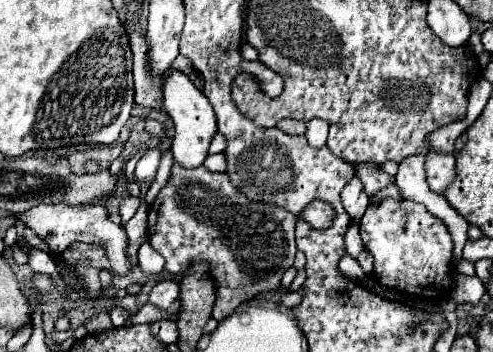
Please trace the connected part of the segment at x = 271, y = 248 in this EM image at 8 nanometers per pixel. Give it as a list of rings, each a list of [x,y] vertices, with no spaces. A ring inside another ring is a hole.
[[[175,162],[175,164],[173,164],[171,180],[169,180],[167,186],[159,192],[159,196],[155,198],[155,202],[153,202],[151,208],[153,208],[155,212],[149,212],[149,230],[147,230],[147,236],[149,236],[149,242],[153,244],[153,248],[165,258],[165,270],[167,270],[169,274],[173,274],[173,276],[181,276],[181,274],[185,274],[185,272],[191,268],[193,262],[203,262],[203,264],[207,264],[209,276],[213,278],[213,282],[217,284],[217,290],[219,290],[219,292],[217,292],[217,302],[215,302],[215,308],[213,308],[213,318],[217,318],[217,320],[223,320],[225,316],[229,316],[243,300],[249,300],[249,298],[253,298],[253,296],[257,296],[257,294],[261,294],[261,292],[277,290],[279,284],[281,284],[283,272],[285,272],[289,266],[293,266],[293,258],[295,258],[295,252],[297,252],[297,248],[295,248],[295,218],[293,218],[293,214],[289,214],[287,210],[277,208],[277,206],[269,206],[269,204],[261,204],[261,202],[257,202],[257,204],[255,204],[255,202],[249,202],[237,188],[231,186],[231,182],[229,182],[229,178],[227,178],[225,172],[209,172],[209,170],[205,170],[203,166],[201,166],[201,168],[187,170],[187,168],[181,168],[181,166]]]

